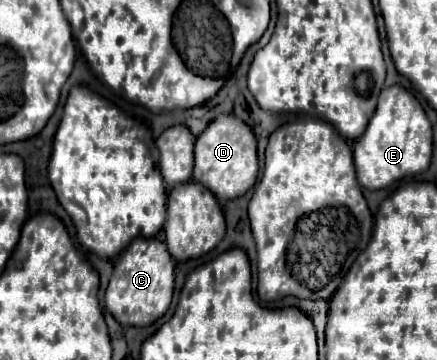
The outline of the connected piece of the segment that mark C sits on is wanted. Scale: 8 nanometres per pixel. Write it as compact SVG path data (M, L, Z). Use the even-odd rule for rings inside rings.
M134 239L128 249L118 257L110 285L104 295L106 309L120 325L146 327L160 319L172 301L174 293L174 263L160 239Z

